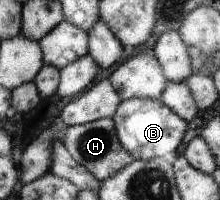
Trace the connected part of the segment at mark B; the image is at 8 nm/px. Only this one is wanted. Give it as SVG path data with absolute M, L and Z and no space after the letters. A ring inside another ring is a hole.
M130 98L123 100L114 117L118 140L134 160L151 160L151 157L164 158L173 153L187 131L187 121L177 116L161 99Z

